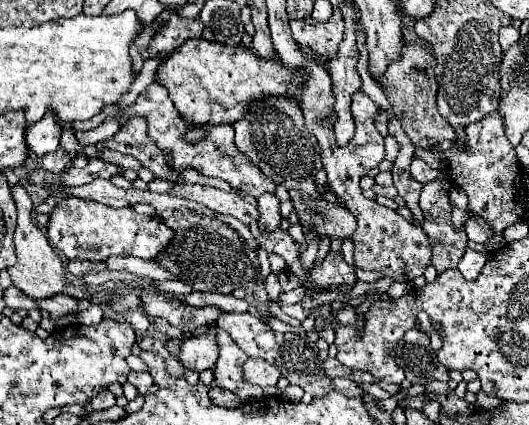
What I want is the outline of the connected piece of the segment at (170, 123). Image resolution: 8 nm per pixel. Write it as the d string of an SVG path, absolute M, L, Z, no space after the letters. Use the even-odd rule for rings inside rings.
M151 83L139 97L137 97L137 103L133 105L127 105L127 107L119 107L119 105L109 105L105 107L97 117L81 123L81 121L75 121L73 123L73 129L75 131L87 131L87 129L93 129L97 127L99 123L103 123L107 117L115 117L115 111L121 111L121 117L117 119L121 127L125 127L129 123L129 119L133 115L141 115L145 117L147 121L147 135L149 139L163 151L163 153L169 153L171 155L171 167L179 173L187 171L187 169L195 169L197 173L203 173L207 177L219 177L219 179L225 179L227 183L231 183L233 187L239 187L243 189L245 193L249 193L251 197L259 197L261 193L273 193L275 191L275 183L267 181L267 177L259 171L259 167L255 167L243 153L237 151L235 143L233 143L233 133L229 125L191 125L187 123L185 119L181 119L181 115L175 111L175 105L171 103L169 95L167 95L167 89L161 85L161 83ZM191 129L205 129L205 135L197 141L197 143L189 143L185 139L185 133L191 131Z

